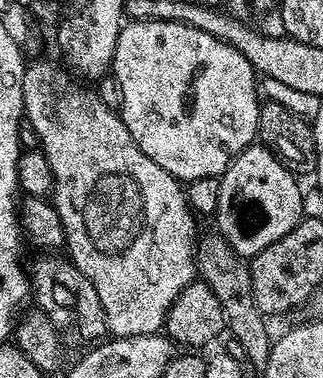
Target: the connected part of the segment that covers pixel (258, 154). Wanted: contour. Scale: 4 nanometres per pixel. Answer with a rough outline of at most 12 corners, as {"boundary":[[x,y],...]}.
{"boundary":[[244,147],[219,176],[216,230],[252,257],[301,222],[303,187]]}

